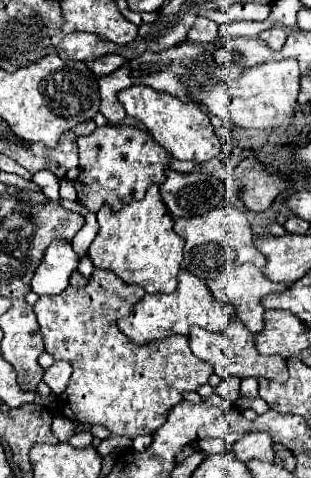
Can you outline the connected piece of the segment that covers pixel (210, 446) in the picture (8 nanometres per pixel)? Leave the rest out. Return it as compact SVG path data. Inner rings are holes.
M205 438L205 440L197 442L197 446L205 454L221 454L221 452L227 450L227 444L223 440L219 440L219 438Z

